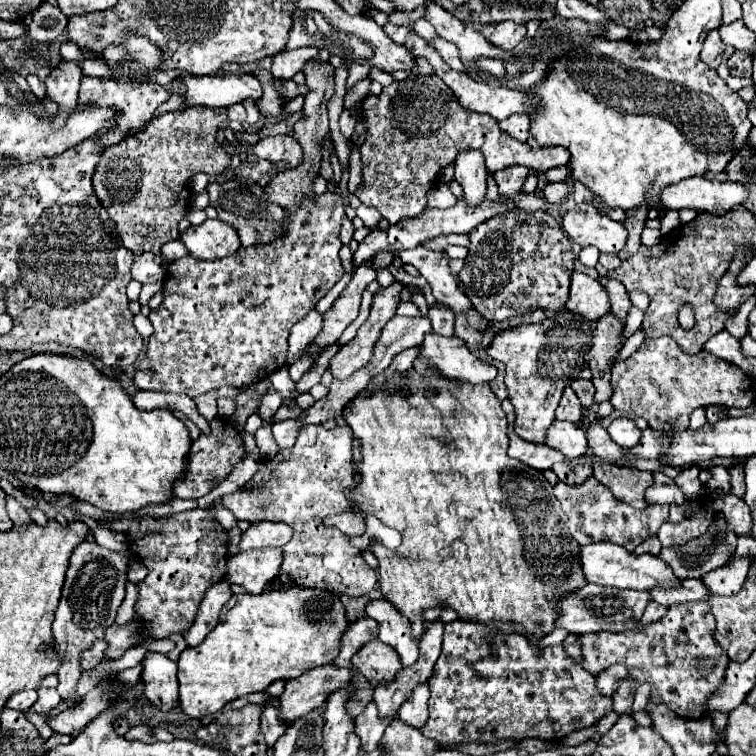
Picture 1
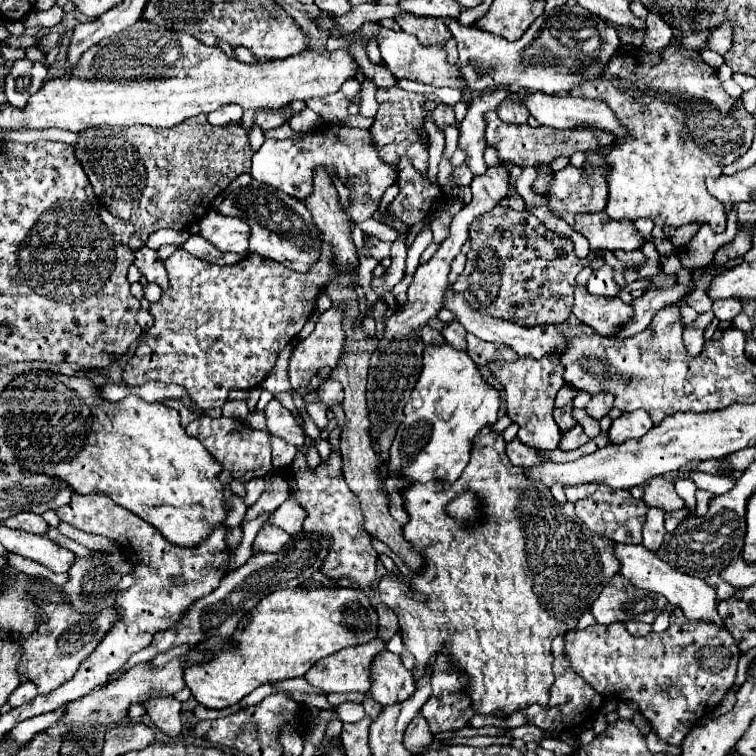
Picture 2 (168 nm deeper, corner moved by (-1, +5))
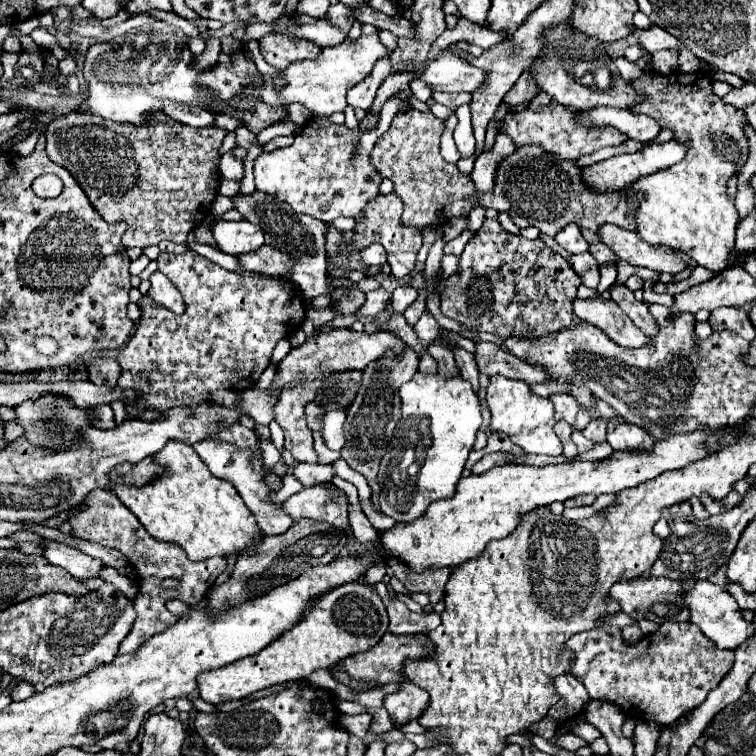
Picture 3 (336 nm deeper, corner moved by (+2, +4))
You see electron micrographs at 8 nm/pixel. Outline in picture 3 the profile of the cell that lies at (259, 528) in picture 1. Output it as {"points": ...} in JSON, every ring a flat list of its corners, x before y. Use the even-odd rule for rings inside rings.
{"points":[[316,484,292,494,282,506,284,512,292,516,294,524,308,518,316,522,328,522,336,528,348,528,346,494,342,490,326,490,322,484]]}

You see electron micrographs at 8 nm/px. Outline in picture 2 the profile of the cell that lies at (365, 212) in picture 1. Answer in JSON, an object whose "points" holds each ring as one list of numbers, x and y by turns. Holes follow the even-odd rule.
{"points":[[323,125,317,131,309,131,303,137,291,137,285,141,267,139,253,155,253,173,259,183,267,183,299,201,305,201,313,191,313,173,317,167,325,167,329,177,337,175,349,189,349,209,345,211,351,221,371,219,379,207,379,201,387,187,397,183,397,171,379,159,369,129,353,129,347,125]]}

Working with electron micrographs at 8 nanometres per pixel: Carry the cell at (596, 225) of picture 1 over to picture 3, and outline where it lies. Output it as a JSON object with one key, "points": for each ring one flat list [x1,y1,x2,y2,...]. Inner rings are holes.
{"points":[[604,224,600,226,598,238,608,244,614,254,620,260,630,262,632,266,644,266,654,272,668,272,668,274,678,274,686,268,686,262,674,254,672,248,656,248,644,240,636,232,618,228,614,224]]}

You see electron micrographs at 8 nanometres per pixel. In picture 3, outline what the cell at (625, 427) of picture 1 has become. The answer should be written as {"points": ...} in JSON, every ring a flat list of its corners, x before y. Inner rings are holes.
{"points":[[622,422,612,432,608,432,608,444,618,452,622,452,622,450,626,452,626,450,636,450,640,446,650,448,654,444,654,440,652,440,652,436,648,436,648,432,644,432,644,428]]}

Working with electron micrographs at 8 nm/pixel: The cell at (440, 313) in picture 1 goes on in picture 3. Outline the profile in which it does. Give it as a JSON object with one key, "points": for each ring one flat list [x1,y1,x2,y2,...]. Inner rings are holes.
{"points":[[456,350,456,366,460,368,460,374,472,384,472,388,478,392,480,384,478,384,478,366,476,366,476,360,474,360,474,354,466,352,466,350]]}

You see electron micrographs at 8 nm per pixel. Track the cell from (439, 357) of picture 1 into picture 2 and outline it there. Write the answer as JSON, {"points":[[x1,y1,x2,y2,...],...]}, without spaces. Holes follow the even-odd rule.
{"points":[[449,343,425,347,423,371,403,409,405,419,395,433,387,463,385,487,389,493,389,511,399,523,405,525,409,521,403,507,403,491,411,483,457,481,469,463,475,435,497,421,499,405,499,391,479,375,477,365,465,351,455,351]]}

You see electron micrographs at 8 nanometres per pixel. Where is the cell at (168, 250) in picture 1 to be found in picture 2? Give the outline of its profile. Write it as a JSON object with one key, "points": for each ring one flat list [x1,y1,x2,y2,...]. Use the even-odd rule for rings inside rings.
{"points":[[191,235,189,241,185,241,181,247,185,251,193,253,195,257,209,261,209,263,215,263,215,265,233,265,233,263,239,263,239,261,249,257,249,253,223,253,213,243,209,243,207,239,203,239,199,235]]}

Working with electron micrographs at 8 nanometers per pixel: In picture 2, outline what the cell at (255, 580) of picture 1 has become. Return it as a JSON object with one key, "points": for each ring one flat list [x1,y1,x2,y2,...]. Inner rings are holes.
{"points":[[267,523,267,525,263,525,263,529,259,529,253,549,255,551,261,551,261,549,263,551,279,551,279,547,283,547,287,543,287,539,289,539,287,531]]}

